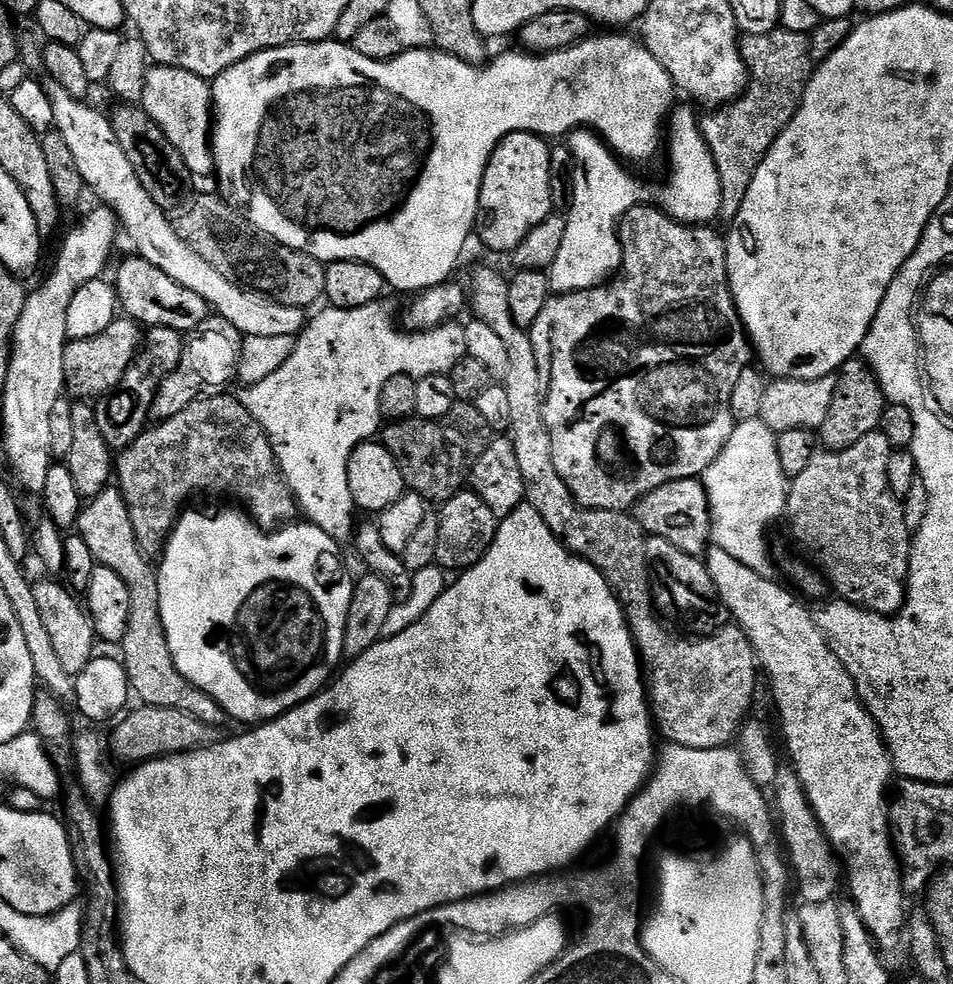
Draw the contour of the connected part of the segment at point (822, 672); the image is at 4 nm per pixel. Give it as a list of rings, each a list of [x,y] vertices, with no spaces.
[[[709,547],[706,553],[706,563],[710,578],[714,578],[714,586],[720,595],[720,601],[728,607],[729,617],[734,621],[735,627],[741,628],[746,634],[746,638],[752,644],[752,648],[756,651],[757,661],[762,665],[762,672],[768,675],[768,680],[772,683],[772,696],[776,699],[776,708],[780,711],[780,728],[784,731],[784,744],[788,747],[788,756],[791,767],[795,768],[798,778],[802,782],[802,786],[806,790],[806,798],[808,805],[811,806],[814,814],[818,818],[820,827],[824,829],[825,836],[828,837],[833,849],[842,857],[843,867],[846,869],[846,888],[852,891],[850,895],[851,902],[855,905],[860,913],[862,922],[865,923],[869,930],[872,939],[881,949],[892,948],[896,943],[901,943],[902,933],[906,928],[906,908],[904,912],[904,899],[906,893],[902,883],[902,873],[898,867],[898,853],[894,847],[894,837],[890,831],[890,792],[888,796],[888,783],[894,777],[894,769],[892,766],[892,757],[888,754],[888,748],[884,744],[884,737],[880,735],[880,728],[874,722],[874,718],[869,714],[864,703],[860,700],[858,690],[854,686],[854,682],[850,678],[850,674],[846,670],[846,666],[842,666],[842,662],[834,654],[834,650],[830,650],[830,646],[826,642],[826,638],[822,634],[817,617],[808,613],[808,608],[803,604],[805,601],[799,595],[791,596],[786,589],[780,584],[775,584],[775,579],[768,579],[762,574],[755,573],[750,570],[749,566],[744,566],[742,562],[738,562],[731,554],[718,547]]]

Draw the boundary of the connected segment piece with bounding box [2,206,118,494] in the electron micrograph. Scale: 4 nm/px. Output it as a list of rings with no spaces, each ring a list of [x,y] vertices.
[[[96,209],[69,234],[52,264],[52,273],[41,282],[40,288],[27,293],[18,326],[12,335],[12,355],[8,358],[4,396],[4,452],[16,480],[28,492],[43,493],[46,470],[50,470],[54,457],[50,450],[50,410],[54,402],[65,395],[64,348],[69,342],[66,334],[66,310],[74,294],[86,282],[101,279],[104,267],[112,256],[112,247],[118,236],[118,221],[112,209]]]

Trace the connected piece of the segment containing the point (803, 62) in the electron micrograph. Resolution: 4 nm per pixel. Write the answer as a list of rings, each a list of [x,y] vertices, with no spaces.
[[[775,28],[770,34],[758,34],[757,36],[744,36],[740,40],[740,53],[746,62],[750,73],[750,87],[731,104],[717,107],[708,117],[700,120],[700,129],[704,135],[704,141],[708,143],[710,154],[714,158],[714,166],[718,166],[718,182],[722,182],[722,206],[719,219],[731,222],[738,214],[742,201],[746,198],[746,190],[750,190],[750,182],[754,182],[754,174],[766,158],[770,146],[786,130],[786,126],[794,118],[798,106],[804,97],[804,91],[814,71],[814,61],[810,54],[808,36],[794,34],[785,28]]]

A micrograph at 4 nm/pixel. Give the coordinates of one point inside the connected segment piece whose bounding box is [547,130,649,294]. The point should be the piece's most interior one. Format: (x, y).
(590, 255)

